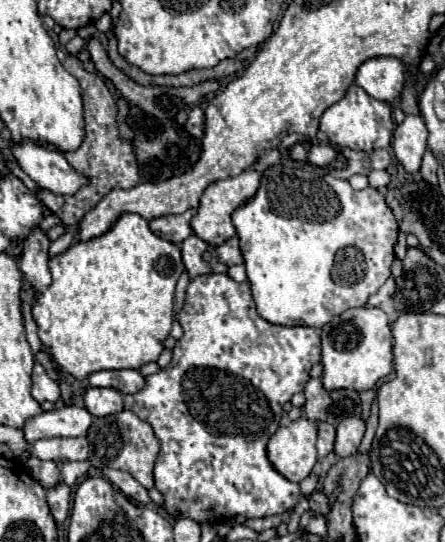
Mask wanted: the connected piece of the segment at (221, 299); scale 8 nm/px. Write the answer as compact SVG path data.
M227 274L195 276L187 286L183 308L175 314L175 320L179 320L179 324L183 328L183 338L175 342L171 364L167 368L161 368L159 372L151 374L151 376L147 376L145 378L145 388L141 392L125 396L125 408L129 406L141 420L149 422L151 428L155 430L155 436L157 436L159 444L161 444L161 452L159 452L159 458L155 462L155 488L163 494L161 508L173 518L191 518L199 524L203 524L203 522L219 524L219 522L227 520L229 516L235 518L237 514L245 514L245 518L265 518L265 516L275 516L275 514L281 514L285 510L295 508L299 498L301 498L299 484L287 480L285 476L281 476L273 468L273 464L267 458L267 442L271 438L271 432L277 432L279 420L281 420L281 414L283 414L283 408L277 400L291 400L291 396L295 392L303 392L303 386L309 380L309 370L311 370L313 362L321 360L321 336L319 336L319 332L315 328L309 328L309 326L287 328L287 326L269 324L267 320L263 320L257 314L249 282L247 280L245 282L235 282Z

